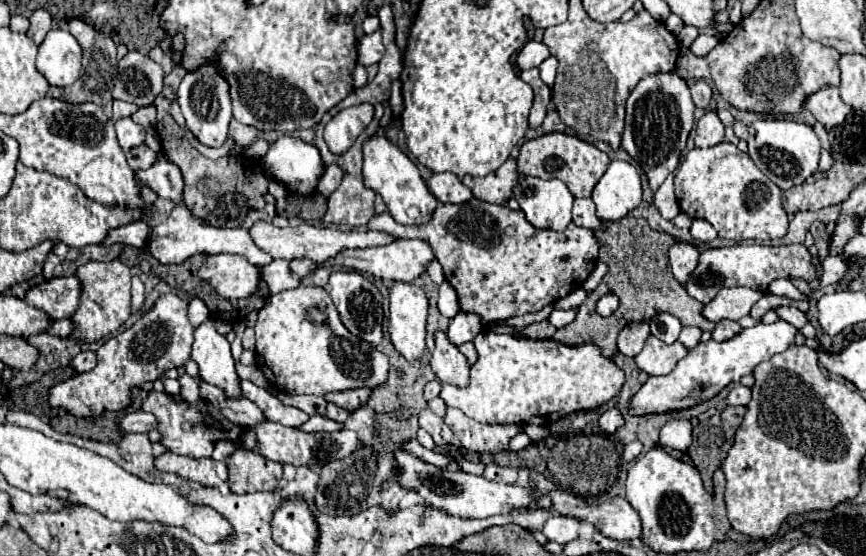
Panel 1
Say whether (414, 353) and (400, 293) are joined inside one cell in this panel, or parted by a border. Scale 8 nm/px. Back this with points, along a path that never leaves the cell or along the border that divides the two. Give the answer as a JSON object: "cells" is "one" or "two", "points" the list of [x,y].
{"cells":"one","points":[[410,300]]}

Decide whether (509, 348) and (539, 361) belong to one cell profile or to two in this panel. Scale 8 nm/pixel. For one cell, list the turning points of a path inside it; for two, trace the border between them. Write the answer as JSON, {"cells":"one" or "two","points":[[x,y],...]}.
{"cells":"one","points":[[524,355]]}

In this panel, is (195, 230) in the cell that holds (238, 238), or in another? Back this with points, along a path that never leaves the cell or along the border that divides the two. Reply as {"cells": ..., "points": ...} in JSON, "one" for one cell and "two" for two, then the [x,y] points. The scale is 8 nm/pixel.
{"cells":"one","points":[[217,236]]}

